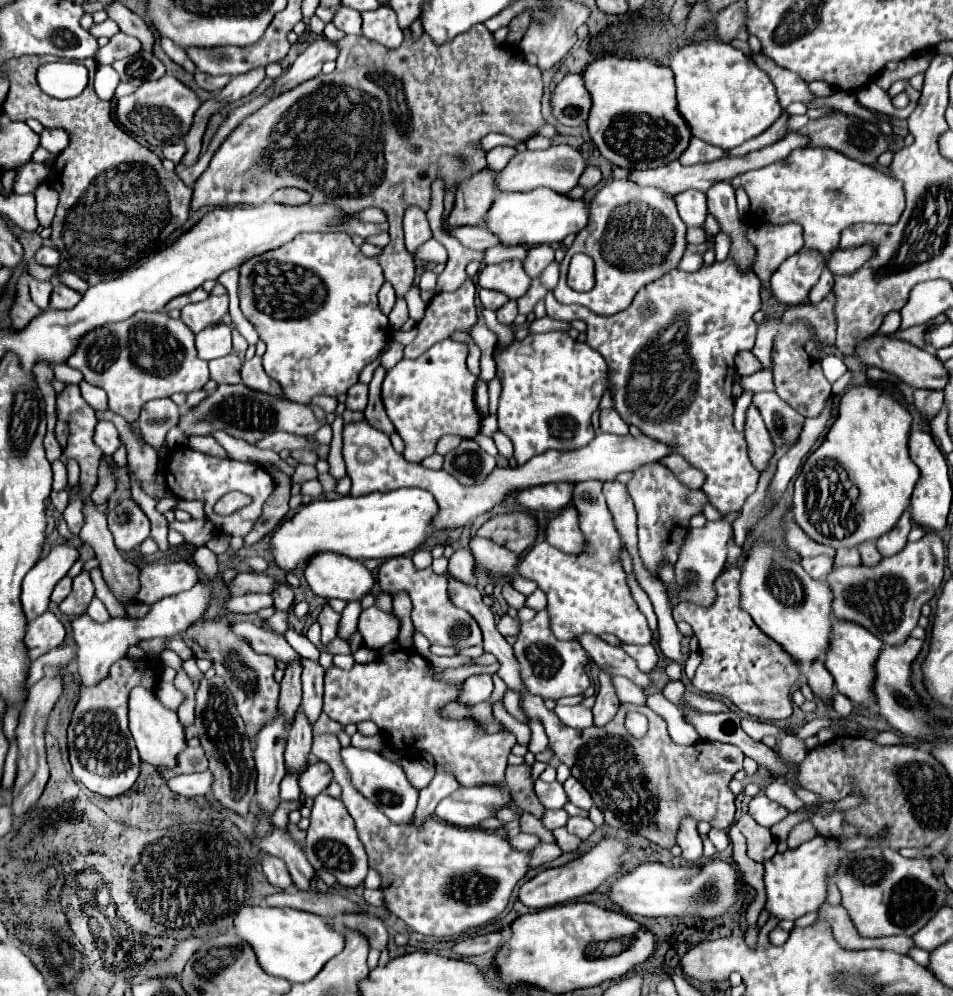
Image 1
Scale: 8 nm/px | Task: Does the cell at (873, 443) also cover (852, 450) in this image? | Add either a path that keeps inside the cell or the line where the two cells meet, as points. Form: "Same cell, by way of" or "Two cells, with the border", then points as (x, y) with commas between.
Same cell, by way of (863, 444)

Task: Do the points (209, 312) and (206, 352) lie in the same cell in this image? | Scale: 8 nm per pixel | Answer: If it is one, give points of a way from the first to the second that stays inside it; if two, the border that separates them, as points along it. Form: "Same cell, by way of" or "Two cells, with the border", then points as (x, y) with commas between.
Two cells, with the border (195, 334), (200, 333), (200, 331), (203, 331), (210, 325), (218, 323), (231, 326)

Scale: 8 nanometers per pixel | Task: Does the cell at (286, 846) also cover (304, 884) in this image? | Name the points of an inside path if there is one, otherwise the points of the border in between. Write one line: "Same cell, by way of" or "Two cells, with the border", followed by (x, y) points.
Same cell, by way of (296, 874)

